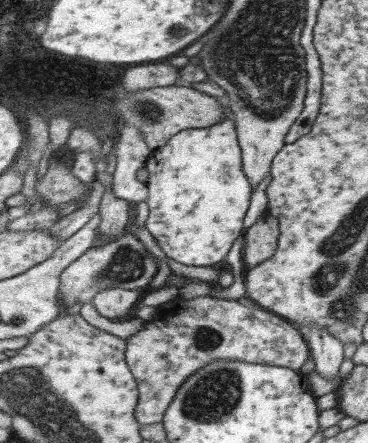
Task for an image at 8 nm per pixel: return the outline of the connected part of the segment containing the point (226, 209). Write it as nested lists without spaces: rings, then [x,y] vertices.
[[[234,118],[204,129],[186,129],[162,149],[151,151],[145,165],[149,177],[149,215],[145,228],[157,240],[163,252],[186,266],[216,266],[226,261],[230,248],[242,234],[246,212],[250,210],[252,182],[243,166],[243,149],[237,136]]]

